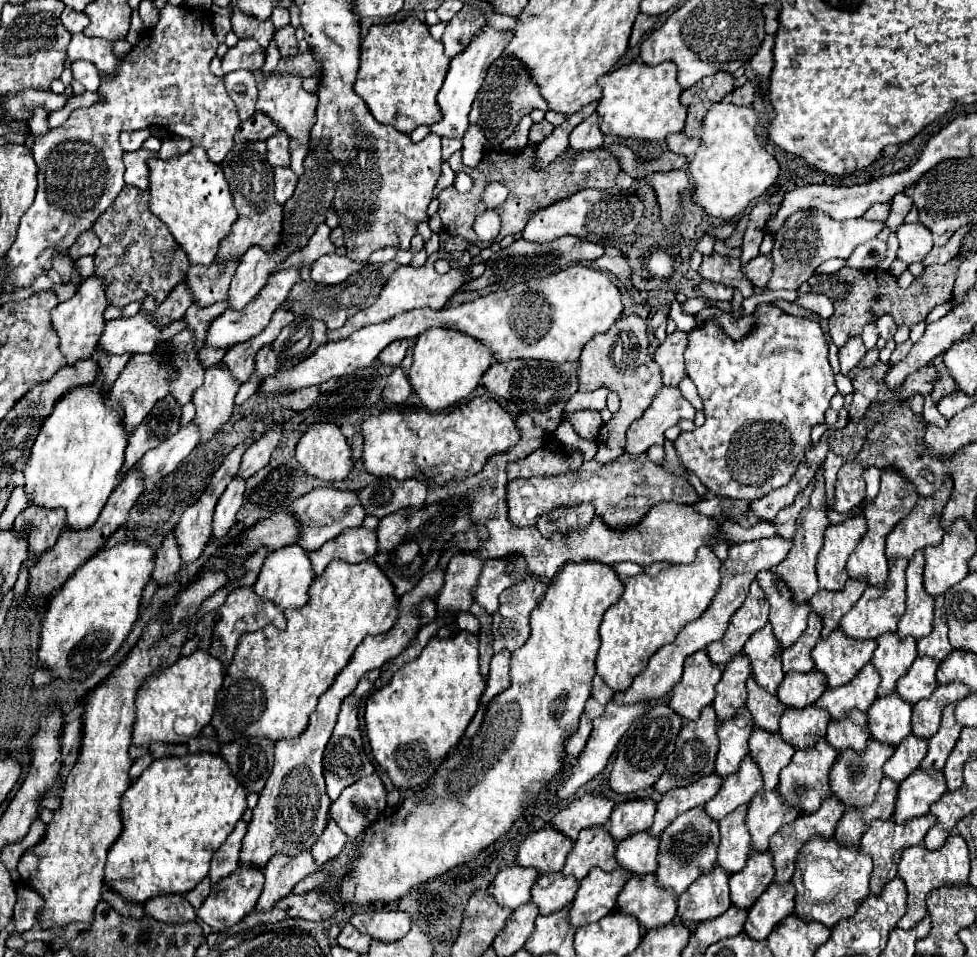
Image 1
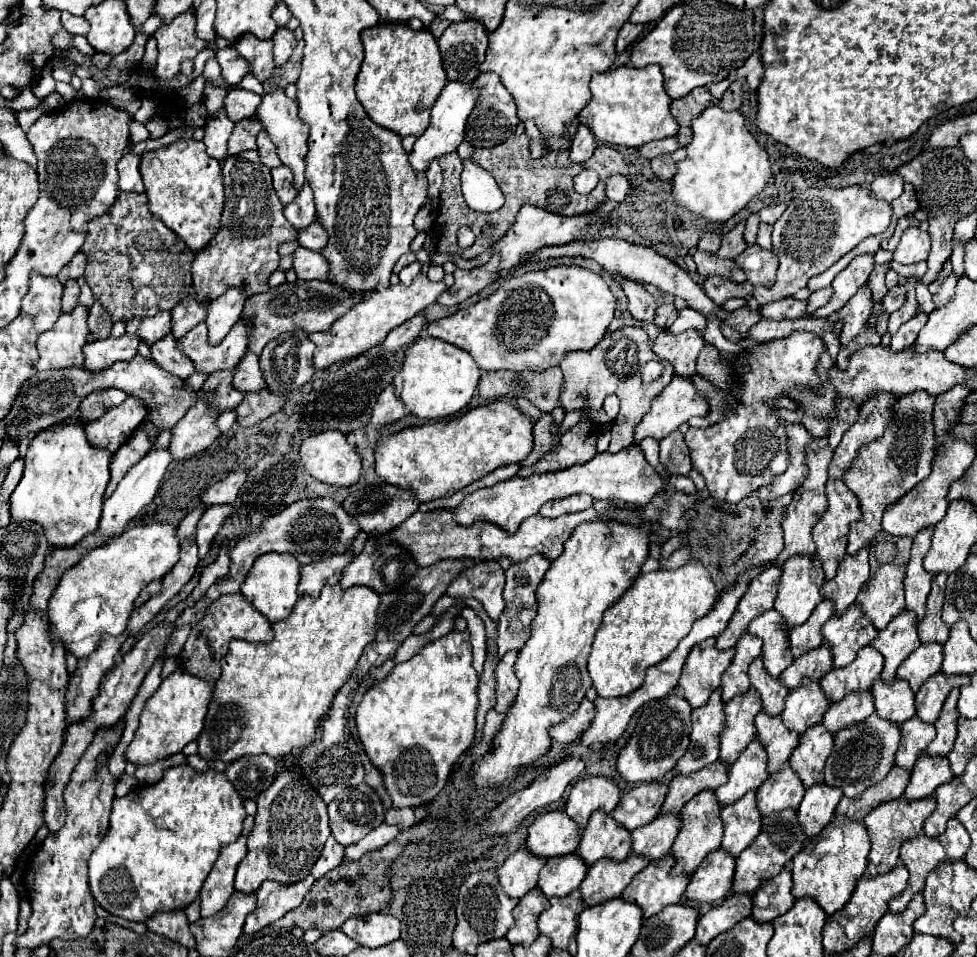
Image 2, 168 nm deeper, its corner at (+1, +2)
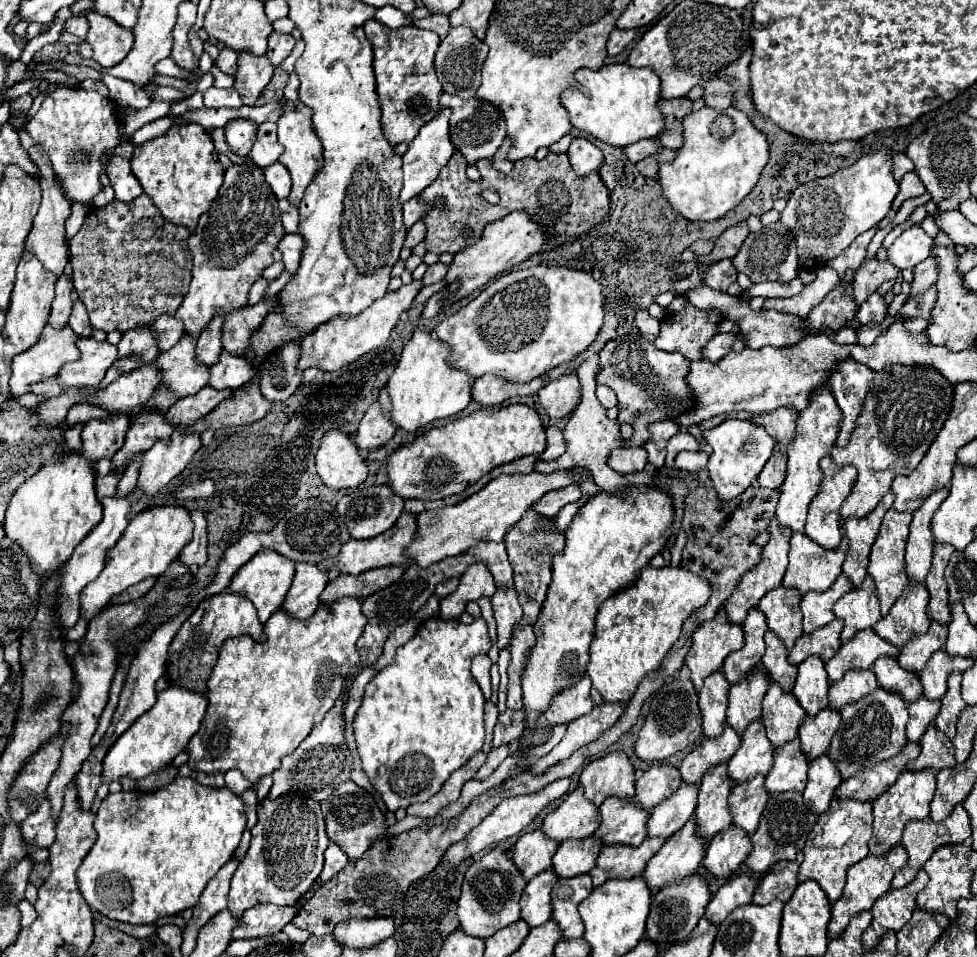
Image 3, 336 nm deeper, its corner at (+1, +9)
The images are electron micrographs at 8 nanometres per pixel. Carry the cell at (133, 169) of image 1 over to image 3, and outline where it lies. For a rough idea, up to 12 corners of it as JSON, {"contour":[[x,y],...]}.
{"contour":[[111,157],[107,175],[117,201],[143,193],[129,161]]}

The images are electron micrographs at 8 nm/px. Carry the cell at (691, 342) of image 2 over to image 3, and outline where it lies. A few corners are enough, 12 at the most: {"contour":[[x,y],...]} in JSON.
{"contour":[[685,305],[653,341],[701,361],[723,321],[717,309]]}

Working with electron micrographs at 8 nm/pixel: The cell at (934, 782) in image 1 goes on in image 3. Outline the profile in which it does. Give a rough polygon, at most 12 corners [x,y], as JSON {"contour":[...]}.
{"contour":[[933,723],[923,733],[911,771],[957,765],[955,749]]}

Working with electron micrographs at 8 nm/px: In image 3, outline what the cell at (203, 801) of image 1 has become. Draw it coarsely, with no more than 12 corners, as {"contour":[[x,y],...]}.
{"contour":[[177,775],[111,793],[77,869],[93,911],[151,925],[233,859],[241,797]]}

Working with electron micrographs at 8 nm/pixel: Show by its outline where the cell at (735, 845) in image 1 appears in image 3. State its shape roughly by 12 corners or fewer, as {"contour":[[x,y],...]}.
{"contour":[[763,775],[737,783],[729,797],[733,825],[755,833],[771,797]]}

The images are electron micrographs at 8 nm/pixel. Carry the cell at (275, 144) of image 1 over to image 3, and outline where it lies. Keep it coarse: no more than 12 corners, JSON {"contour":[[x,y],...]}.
{"contour":[[261,123],[249,157],[265,169],[279,159],[277,123]]}

